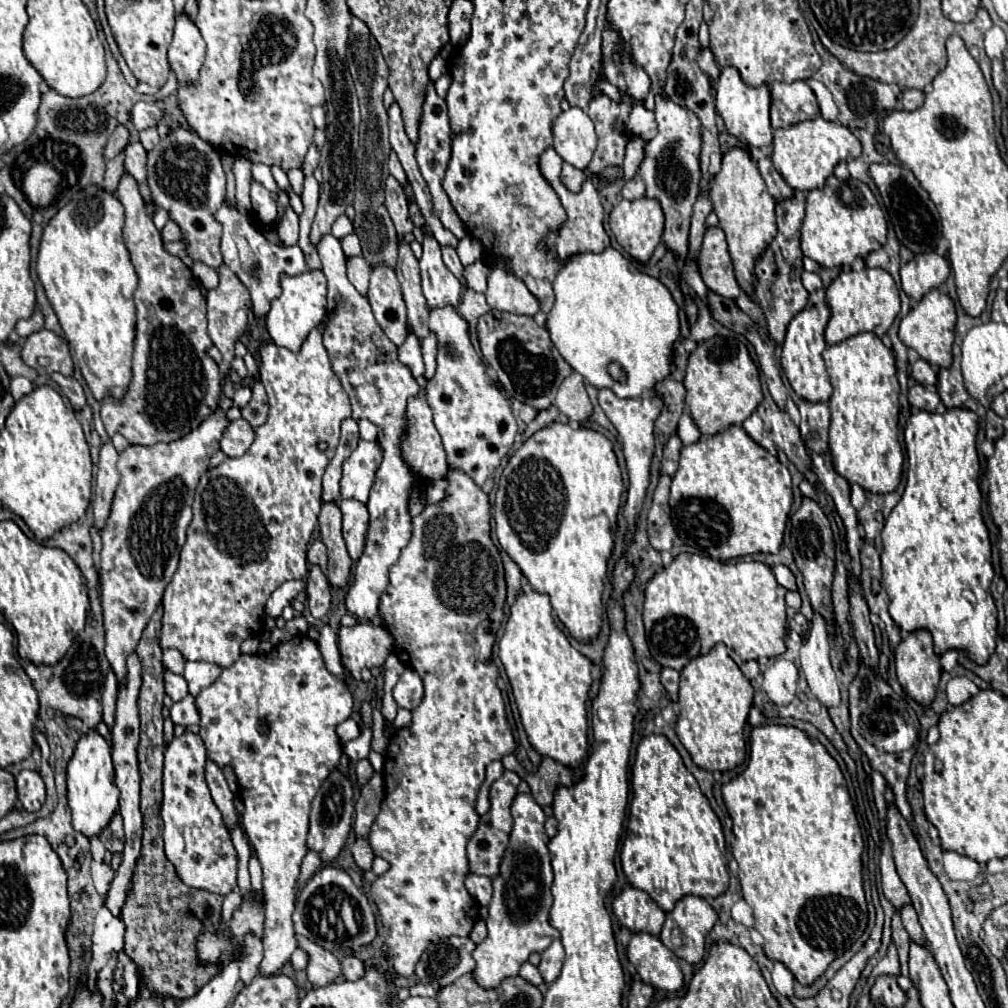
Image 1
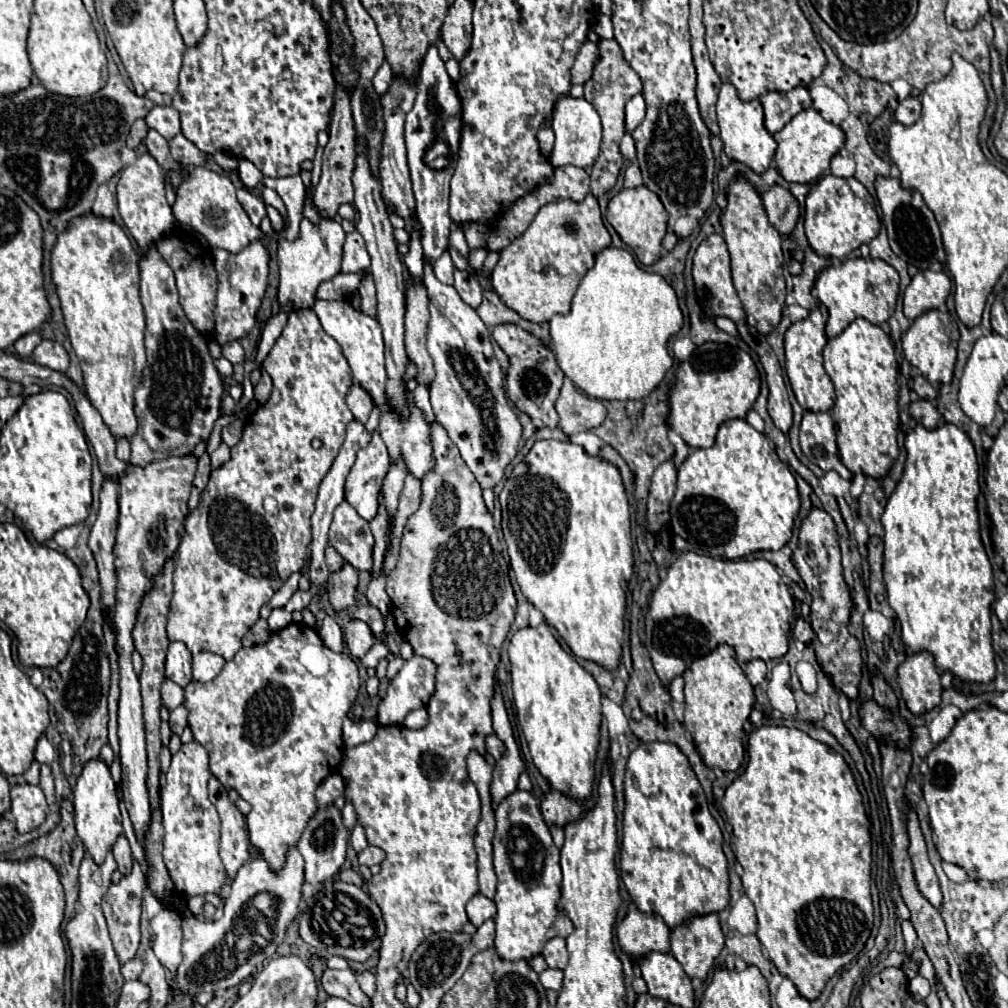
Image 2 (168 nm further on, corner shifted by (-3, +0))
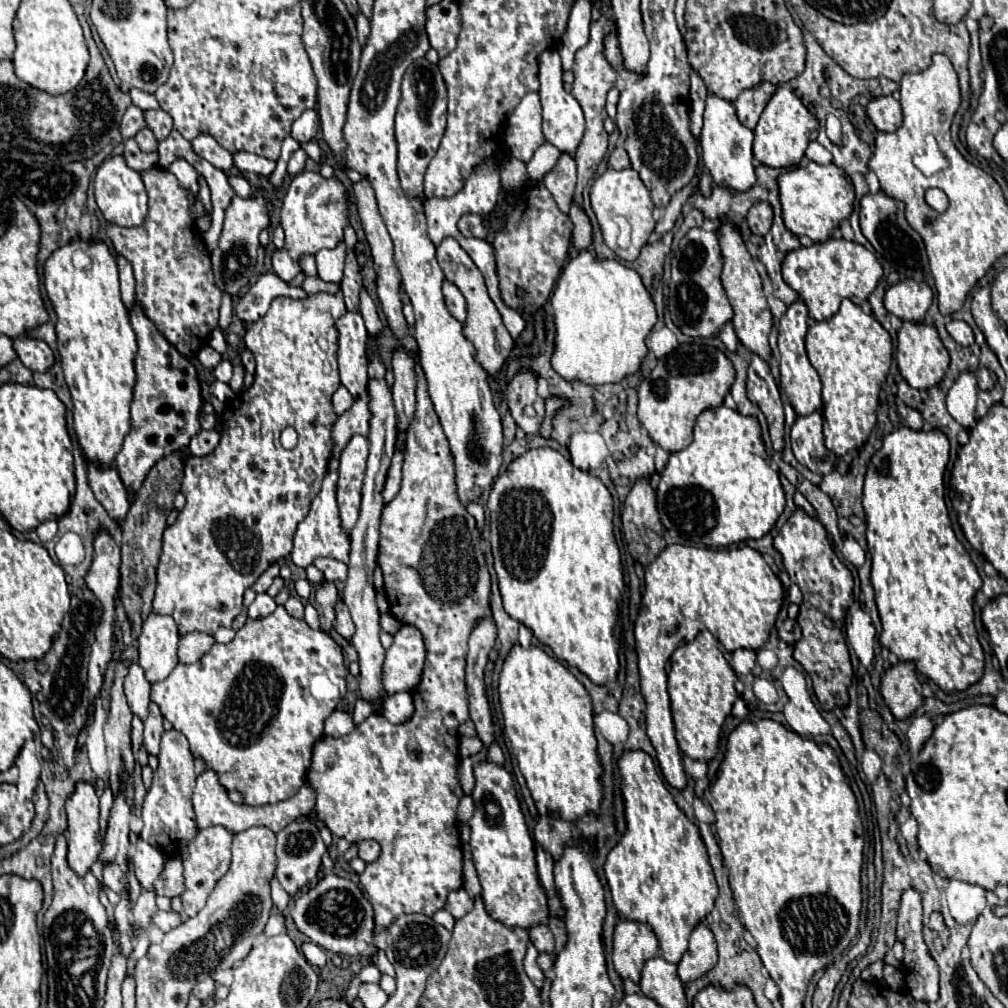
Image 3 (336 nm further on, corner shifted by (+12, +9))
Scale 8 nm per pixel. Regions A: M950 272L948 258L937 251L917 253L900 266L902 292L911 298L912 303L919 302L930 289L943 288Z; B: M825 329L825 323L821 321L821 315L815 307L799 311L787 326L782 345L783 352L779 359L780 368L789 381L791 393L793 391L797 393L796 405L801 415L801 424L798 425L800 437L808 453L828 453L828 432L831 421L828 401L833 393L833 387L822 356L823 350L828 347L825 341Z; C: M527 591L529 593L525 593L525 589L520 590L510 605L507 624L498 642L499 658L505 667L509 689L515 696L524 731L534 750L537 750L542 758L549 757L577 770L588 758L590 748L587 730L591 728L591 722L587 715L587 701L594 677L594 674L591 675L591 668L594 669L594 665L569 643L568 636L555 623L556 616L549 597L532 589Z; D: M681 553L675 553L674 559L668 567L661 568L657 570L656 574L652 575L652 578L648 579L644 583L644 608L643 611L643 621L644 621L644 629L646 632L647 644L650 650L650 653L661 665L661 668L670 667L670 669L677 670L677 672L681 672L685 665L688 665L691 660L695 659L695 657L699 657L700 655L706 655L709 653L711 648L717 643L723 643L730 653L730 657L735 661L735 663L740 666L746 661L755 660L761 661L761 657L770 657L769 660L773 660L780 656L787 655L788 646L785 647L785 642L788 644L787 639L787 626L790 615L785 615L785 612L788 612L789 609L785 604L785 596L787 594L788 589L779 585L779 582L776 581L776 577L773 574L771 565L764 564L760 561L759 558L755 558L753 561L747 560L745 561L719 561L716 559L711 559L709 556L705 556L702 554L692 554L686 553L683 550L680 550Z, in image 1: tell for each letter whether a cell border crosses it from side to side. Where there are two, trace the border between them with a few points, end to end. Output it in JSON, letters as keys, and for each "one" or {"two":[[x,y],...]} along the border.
{"A":"one","B":{"two":[[797,398],[801,397],[812,402],[821,401],[827,404]]},"C":"one","D":"one"}

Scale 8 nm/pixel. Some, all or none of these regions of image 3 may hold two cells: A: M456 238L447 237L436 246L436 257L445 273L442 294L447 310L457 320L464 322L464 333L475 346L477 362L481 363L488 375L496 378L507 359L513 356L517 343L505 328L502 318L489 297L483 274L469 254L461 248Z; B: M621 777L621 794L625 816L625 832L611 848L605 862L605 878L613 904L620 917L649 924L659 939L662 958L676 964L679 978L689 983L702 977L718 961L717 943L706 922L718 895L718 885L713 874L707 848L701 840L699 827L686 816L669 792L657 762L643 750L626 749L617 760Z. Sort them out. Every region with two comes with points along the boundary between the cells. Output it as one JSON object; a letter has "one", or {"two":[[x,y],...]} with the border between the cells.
{"A":{"two":[[445,279],[448,278],[464,298],[466,304],[465,322]]},"B":{"two":[[705,919],[701,919],[692,928],[687,938],[687,947],[676,964]]}}

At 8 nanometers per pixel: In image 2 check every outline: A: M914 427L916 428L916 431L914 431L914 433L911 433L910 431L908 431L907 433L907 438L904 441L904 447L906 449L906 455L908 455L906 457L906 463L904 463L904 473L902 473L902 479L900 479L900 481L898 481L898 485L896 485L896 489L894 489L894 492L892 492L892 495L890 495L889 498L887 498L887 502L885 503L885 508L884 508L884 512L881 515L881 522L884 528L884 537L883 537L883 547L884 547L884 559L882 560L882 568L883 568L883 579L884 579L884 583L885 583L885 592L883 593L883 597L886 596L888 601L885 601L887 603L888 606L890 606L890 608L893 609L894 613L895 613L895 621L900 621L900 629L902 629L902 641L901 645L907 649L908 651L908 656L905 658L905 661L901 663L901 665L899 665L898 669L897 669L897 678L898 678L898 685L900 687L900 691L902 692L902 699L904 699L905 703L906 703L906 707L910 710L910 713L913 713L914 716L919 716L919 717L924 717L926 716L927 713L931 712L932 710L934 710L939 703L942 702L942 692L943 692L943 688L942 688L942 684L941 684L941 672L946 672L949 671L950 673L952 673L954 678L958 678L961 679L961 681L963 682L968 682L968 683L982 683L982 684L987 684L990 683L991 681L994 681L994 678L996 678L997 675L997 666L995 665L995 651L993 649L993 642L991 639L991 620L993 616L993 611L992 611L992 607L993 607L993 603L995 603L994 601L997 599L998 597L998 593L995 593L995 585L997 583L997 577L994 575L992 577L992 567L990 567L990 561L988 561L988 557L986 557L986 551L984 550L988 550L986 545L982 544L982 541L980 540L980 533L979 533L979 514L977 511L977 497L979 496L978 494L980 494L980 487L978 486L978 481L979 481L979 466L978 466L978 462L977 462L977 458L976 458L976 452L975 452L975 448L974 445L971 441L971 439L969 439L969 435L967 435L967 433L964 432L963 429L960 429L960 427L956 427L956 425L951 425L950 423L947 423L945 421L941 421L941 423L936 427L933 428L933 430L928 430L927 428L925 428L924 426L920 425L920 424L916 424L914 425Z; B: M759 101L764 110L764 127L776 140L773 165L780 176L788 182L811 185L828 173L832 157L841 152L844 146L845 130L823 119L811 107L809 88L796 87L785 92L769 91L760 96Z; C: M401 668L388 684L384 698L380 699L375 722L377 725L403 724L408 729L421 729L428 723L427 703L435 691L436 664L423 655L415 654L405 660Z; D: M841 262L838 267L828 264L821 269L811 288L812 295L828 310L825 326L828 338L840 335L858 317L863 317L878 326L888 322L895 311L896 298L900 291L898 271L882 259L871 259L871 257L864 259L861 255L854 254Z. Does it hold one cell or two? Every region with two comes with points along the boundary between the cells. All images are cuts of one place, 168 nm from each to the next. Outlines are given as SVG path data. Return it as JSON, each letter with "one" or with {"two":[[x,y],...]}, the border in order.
{"A":{"two":[[908,652],[926,650],[933,658],[934,665],[940,672]]},"B":{"two":[[810,106],[798,111],[786,124],[772,133]]},"C":{"two":[[426,708],[421,706],[412,710],[403,719],[403,723]]},"D":"one"}

